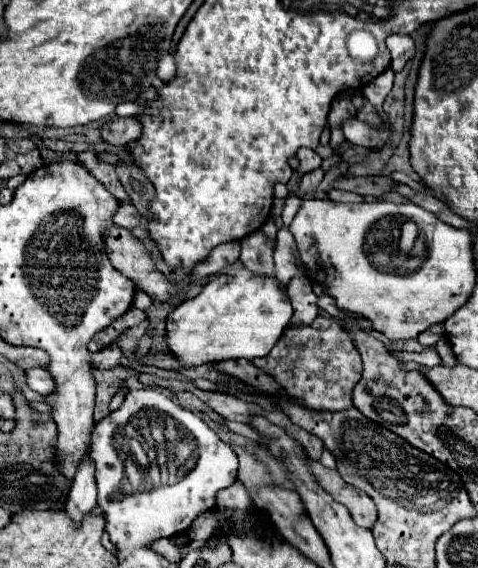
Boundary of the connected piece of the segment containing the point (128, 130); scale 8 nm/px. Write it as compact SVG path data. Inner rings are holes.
M114 117L102 127L102 137L110 145L126 146L132 141L138 141L142 135L142 123L138 117Z

